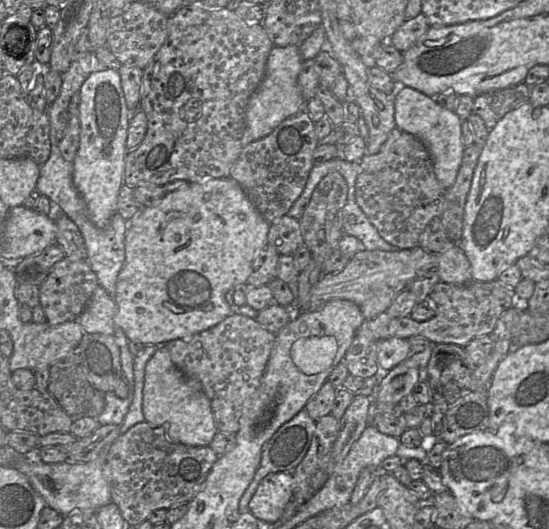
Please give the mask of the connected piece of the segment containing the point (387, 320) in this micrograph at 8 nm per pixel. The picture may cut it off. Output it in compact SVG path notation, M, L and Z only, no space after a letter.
M498 279L489 282L470 281L466 284L449 284L439 281L432 289L429 298L436 305L436 314L429 320L417 321L410 316L396 317L383 312L372 320L364 320L357 330L358 335L366 338L386 339L401 337L409 339L420 335L432 344L453 343L465 347L471 340L489 335L494 330L501 315L515 305L514 288L510 288Z

